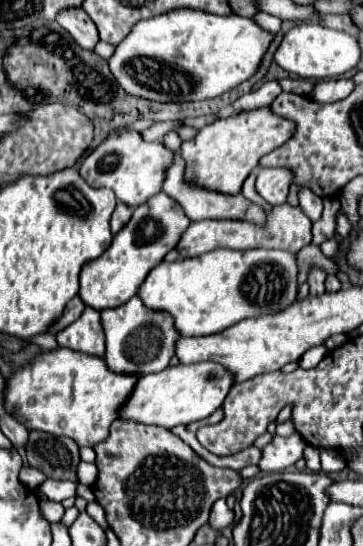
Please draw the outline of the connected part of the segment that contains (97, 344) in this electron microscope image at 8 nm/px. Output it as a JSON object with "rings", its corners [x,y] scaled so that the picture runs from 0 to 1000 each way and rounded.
{"rings":[[[237,564],[226,579],[154,612],[154,626],[171,637],[193,637],[204,645],[287,652],[287,608],[275,597],[275,571],[259,564]]]}

